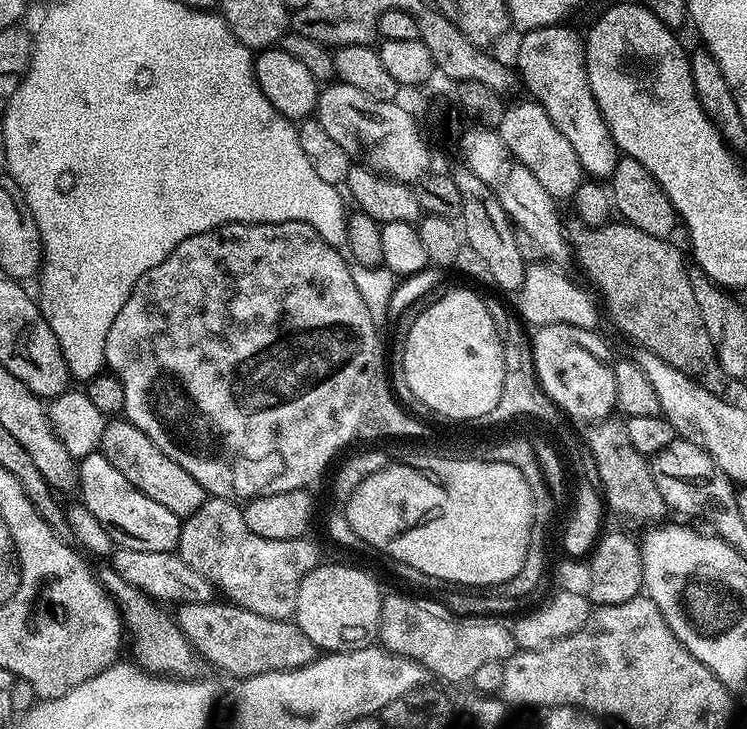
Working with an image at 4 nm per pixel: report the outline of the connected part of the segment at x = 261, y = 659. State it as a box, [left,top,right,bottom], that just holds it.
[174,604,318,678]

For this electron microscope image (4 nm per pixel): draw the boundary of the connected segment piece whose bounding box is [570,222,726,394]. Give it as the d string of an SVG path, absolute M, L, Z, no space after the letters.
M609 222L599 228L585 227L580 231L584 232L571 233L570 236L574 258L576 256L589 278L604 295L604 302L617 326L634 343L640 344L636 346L643 351L652 352L662 358L662 362L682 370L682 374L697 380L706 390L723 393L726 377L718 362L714 342L710 342L710 334L706 334L702 314L698 314L698 301L694 299L694 290L688 277L689 265L684 265L684 256L672 245L673 241L654 238L654 234L646 234L634 225L623 222Z

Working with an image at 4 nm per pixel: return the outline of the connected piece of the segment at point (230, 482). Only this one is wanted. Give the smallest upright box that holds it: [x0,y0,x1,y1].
[104,222,381,502]

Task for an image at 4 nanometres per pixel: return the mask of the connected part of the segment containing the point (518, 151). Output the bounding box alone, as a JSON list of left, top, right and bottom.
[498,98,586,202]

